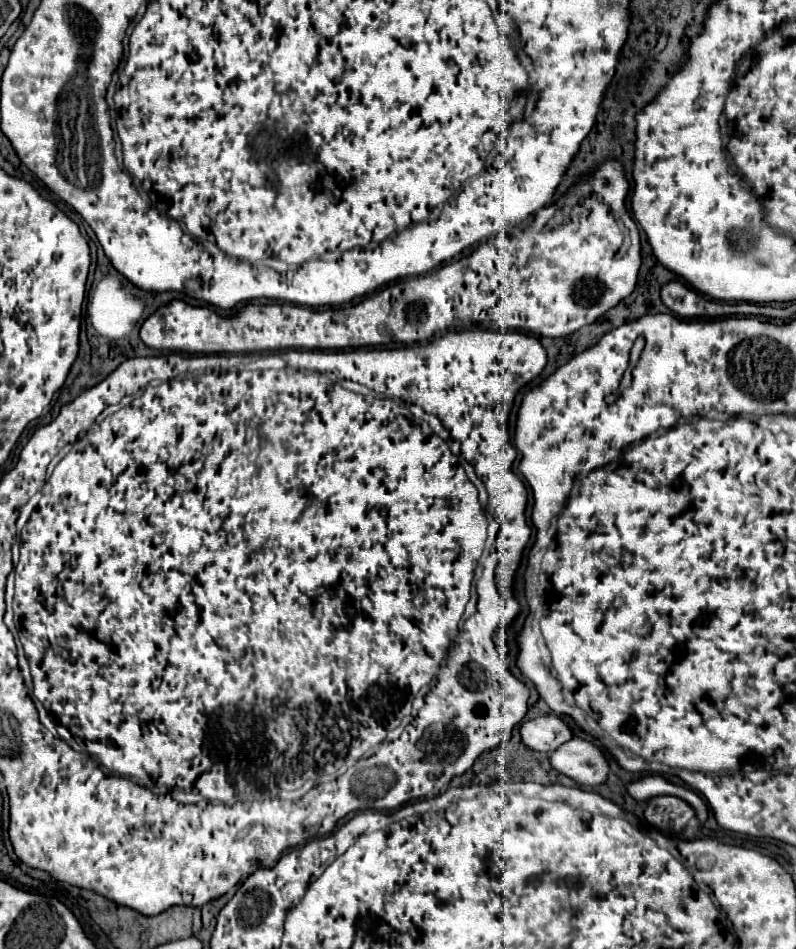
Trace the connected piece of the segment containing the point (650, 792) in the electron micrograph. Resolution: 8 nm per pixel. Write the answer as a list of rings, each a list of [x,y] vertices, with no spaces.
[[[646,775],[638,781],[632,781],[628,785],[628,793],[638,801],[638,803],[646,803],[648,799],[652,797],[660,797],[660,795],[674,795],[674,797],[680,797],[684,799],[686,803],[692,805],[692,809],[696,811],[696,817],[700,819],[700,823],[706,821],[708,817],[708,807],[706,803],[702,801],[702,797],[698,797],[692,789],[688,787],[680,787],[680,785],[674,785],[670,781],[666,781],[664,777],[660,775]]]

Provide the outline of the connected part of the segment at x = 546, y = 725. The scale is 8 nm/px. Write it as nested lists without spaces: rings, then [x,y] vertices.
[[[544,715],[522,723],[520,737],[526,747],[542,753],[552,753],[554,749],[572,739],[572,731],[560,717]]]

